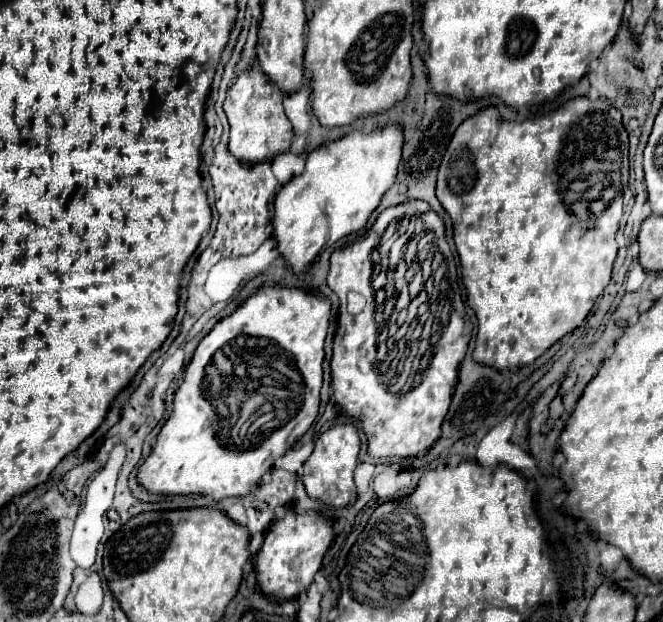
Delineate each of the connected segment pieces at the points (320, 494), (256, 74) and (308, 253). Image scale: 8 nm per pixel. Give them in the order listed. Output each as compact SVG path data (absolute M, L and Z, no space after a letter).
M334 425L326 433L322 433L316 441L314 453L310 459L304 463L304 475L302 481L306 485L306 493L312 499L320 499L324 505L332 509L342 509L346 507L354 493L354 469L358 465L358 451L360 451L360 437L354 425Z
M260 69L242 71L228 89L224 101L224 111L230 121L230 151L242 161L270 161L276 153L290 149L292 141L292 123L288 121L282 107L284 93L270 83L270 79Z
M386 127L386 131L372 131L368 135L352 131L344 139L314 149L306 157L304 171L282 185L274 199L272 235L292 273L302 273L324 247L360 231L368 223L382 195L394 185L400 155L402 131Z

